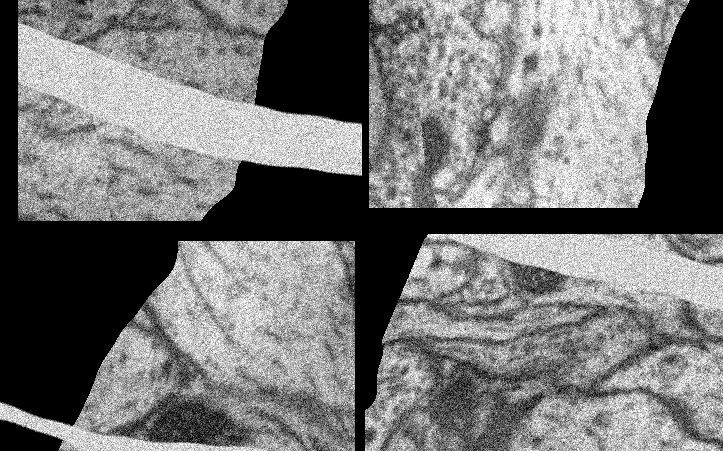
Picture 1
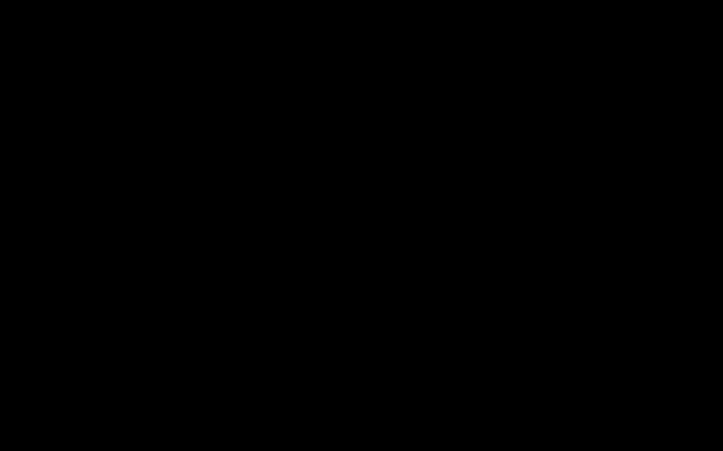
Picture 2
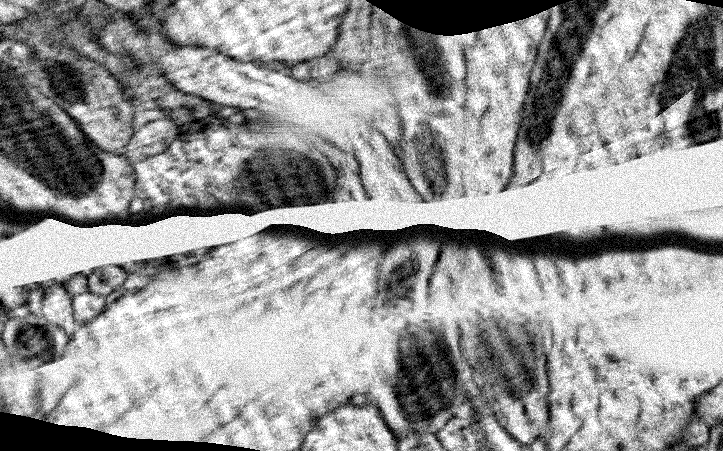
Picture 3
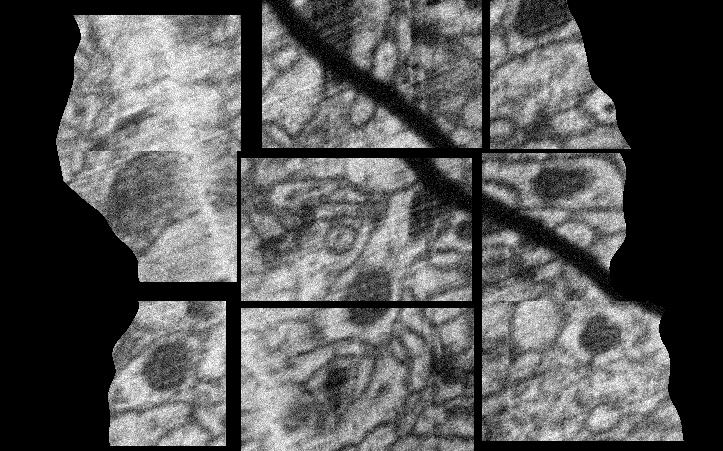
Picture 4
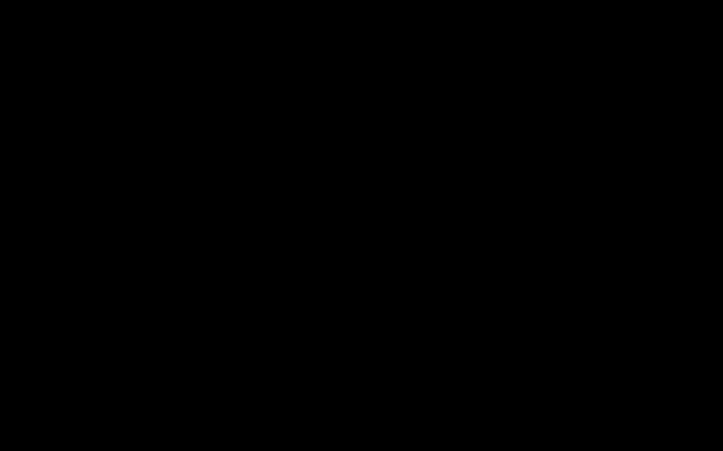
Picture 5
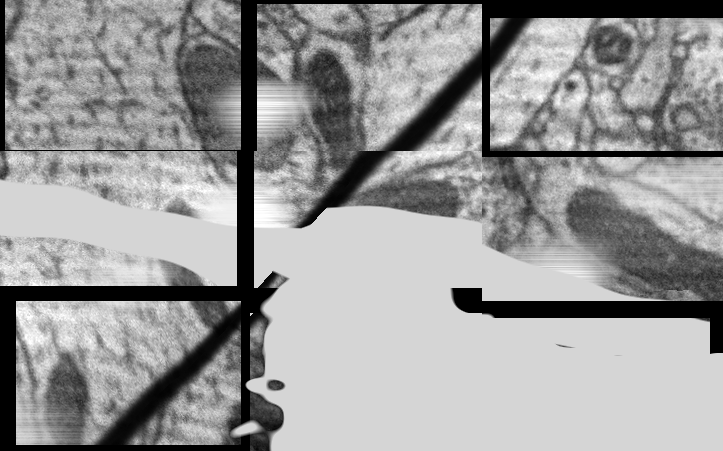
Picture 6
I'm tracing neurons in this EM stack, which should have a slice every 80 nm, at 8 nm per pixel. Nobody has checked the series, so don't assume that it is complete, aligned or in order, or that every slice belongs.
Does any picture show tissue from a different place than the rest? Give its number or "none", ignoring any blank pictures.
4

